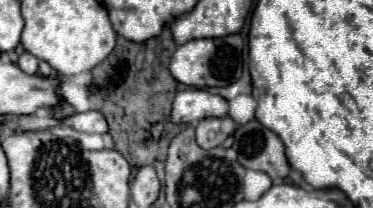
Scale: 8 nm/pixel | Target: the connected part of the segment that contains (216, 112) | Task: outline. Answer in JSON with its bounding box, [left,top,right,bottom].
[171,89,229,123]

